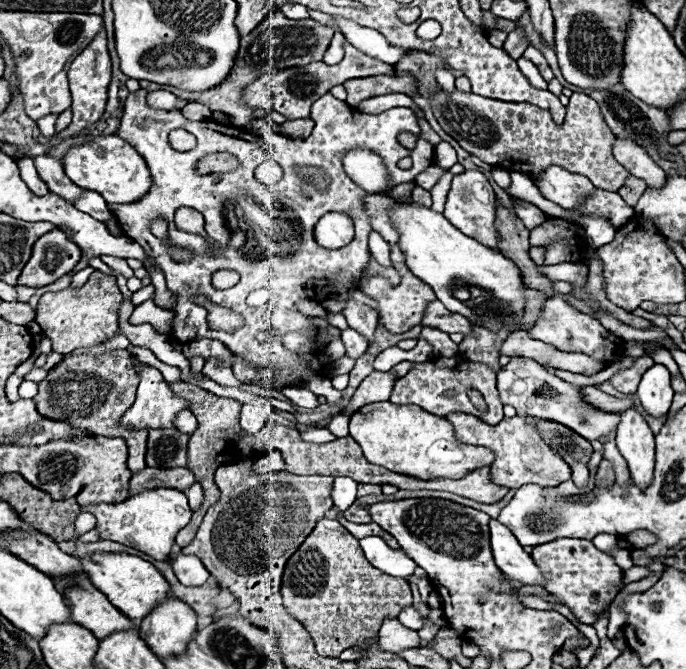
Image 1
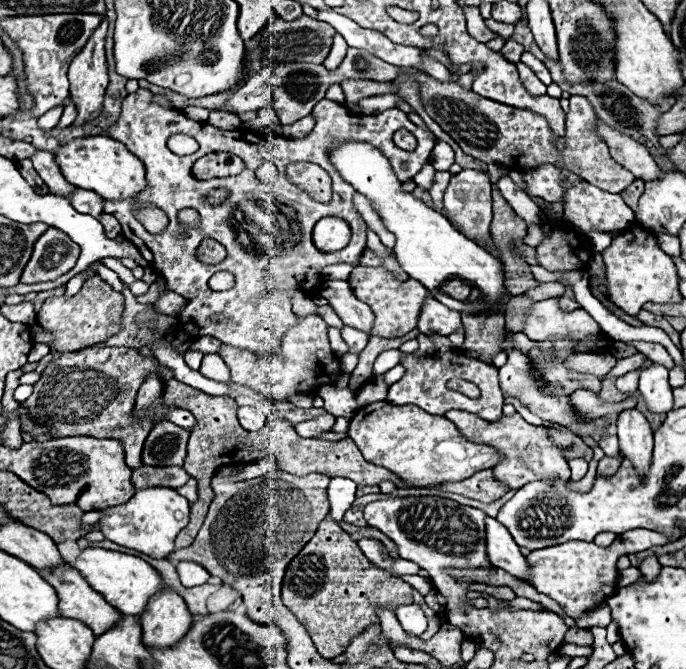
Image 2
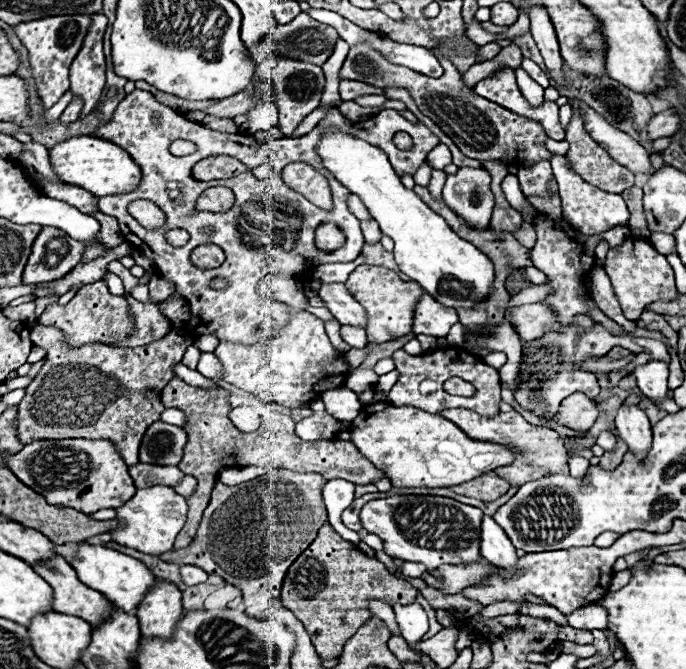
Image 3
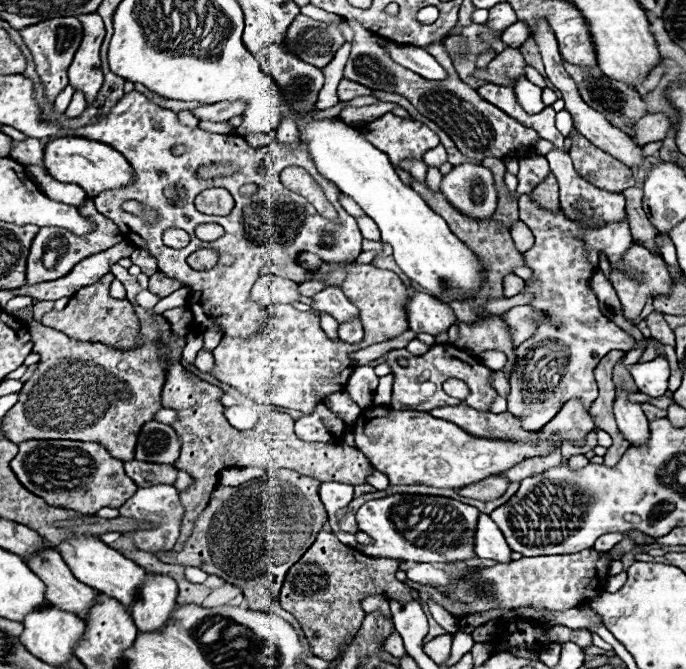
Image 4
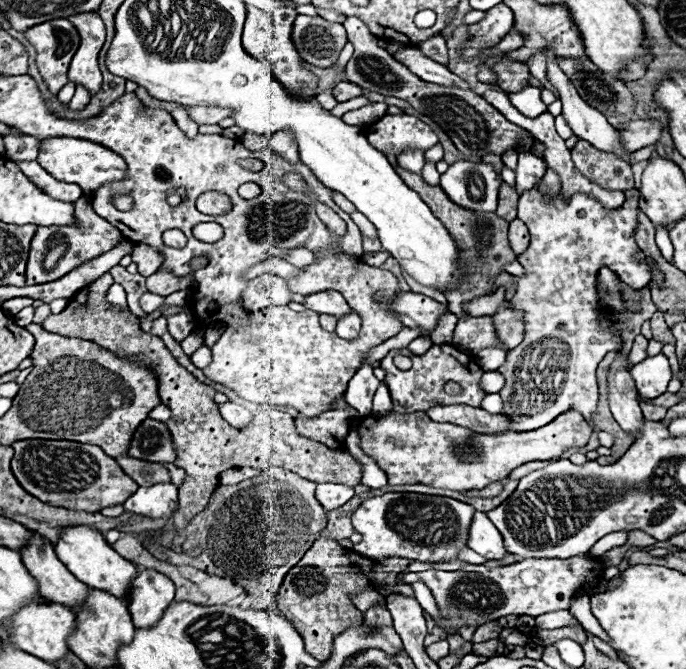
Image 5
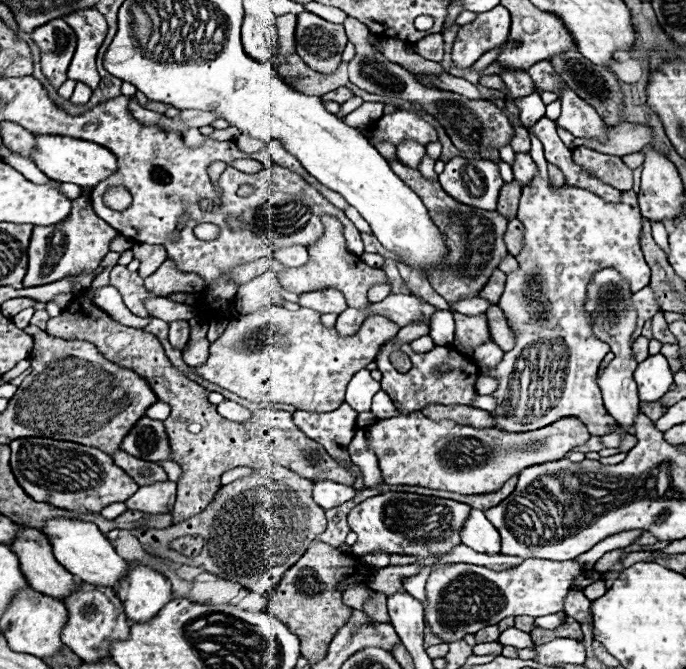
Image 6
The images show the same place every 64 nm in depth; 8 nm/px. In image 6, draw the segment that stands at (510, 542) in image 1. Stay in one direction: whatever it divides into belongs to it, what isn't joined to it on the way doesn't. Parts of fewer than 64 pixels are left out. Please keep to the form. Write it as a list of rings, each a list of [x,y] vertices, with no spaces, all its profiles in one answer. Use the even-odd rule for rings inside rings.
[[[472,510],[468,522],[464,524],[462,532],[462,544],[470,546],[476,552],[482,554],[500,554],[500,534],[498,530],[488,522],[482,510]]]

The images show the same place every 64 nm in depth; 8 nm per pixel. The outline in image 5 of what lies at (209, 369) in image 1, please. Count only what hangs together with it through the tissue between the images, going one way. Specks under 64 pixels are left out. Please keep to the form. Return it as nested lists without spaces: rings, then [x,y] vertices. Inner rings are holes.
[[[202,346],[202,348],[198,348],[198,350],[192,354],[192,358],[190,358],[190,360],[194,362],[194,366],[196,366],[196,368],[206,368],[206,366],[212,362],[210,348],[208,348],[208,346]]]

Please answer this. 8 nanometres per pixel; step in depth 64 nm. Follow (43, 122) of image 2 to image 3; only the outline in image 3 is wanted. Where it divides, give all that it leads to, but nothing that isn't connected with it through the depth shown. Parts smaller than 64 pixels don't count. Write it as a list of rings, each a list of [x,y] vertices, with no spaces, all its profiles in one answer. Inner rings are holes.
[[[68,90],[68,92],[66,92],[66,94],[52,106],[52,108],[48,108],[48,110],[44,112],[44,120],[46,120],[46,122],[56,122],[56,120],[60,118],[60,114],[64,112],[64,108],[70,104],[72,98],[74,98],[74,96],[72,96],[72,92]]]

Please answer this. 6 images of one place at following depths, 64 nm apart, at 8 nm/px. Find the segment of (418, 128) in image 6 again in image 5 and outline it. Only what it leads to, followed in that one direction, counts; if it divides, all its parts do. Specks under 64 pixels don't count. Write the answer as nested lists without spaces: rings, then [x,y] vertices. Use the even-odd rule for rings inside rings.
[[[386,114],[378,122],[368,126],[368,140],[388,154],[388,144],[392,154],[398,156],[404,150],[428,150],[438,144],[438,136],[422,120],[408,114]]]

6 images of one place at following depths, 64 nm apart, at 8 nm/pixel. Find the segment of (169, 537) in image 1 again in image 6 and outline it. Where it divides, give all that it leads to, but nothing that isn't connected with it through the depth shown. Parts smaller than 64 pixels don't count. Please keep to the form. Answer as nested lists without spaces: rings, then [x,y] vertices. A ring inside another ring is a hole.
[[[166,480],[150,486],[140,486],[138,492],[128,498],[126,504],[130,510],[164,514],[164,512],[172,512],[174,500],[176,500],[176,484]]]

